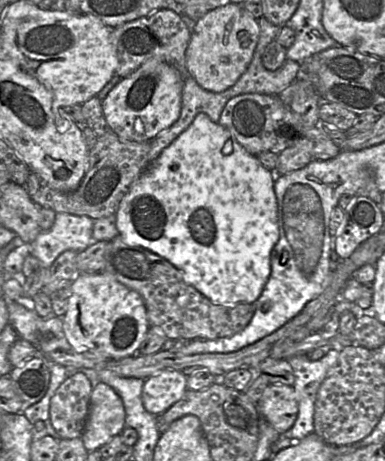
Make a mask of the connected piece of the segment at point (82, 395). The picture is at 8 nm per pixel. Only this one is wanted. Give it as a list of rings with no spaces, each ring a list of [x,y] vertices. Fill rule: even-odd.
[[[83,372],[64,380],[50,401],[50,420],[60,439],[80,438],[89,413],[93,384]]]

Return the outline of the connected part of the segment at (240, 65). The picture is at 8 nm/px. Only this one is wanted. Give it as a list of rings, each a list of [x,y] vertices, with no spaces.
[[[228,2],[197,20],[186,50],[186,68],[204,90],[220,93],[233,86],[247,70],[259,39],[258,19],[241,4]]]

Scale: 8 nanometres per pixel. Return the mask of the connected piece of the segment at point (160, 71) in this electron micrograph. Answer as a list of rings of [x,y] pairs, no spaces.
[[[150,59],[134,73],[122,78],[102,100],[103,116],[111,131],[121,140],[151,141],[178,120],[183,85],[176,69],[160,60]]]

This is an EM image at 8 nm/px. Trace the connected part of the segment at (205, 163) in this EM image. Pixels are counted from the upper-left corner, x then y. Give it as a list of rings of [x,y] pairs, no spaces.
[[[198,113],[190,126],[183,131],[149,165],[121,200],[115,213],[116,227],[122,241],[132,247],[141,247],[169,261],[182,275],[185,283],[218,305],[255,303],[260,297],[271,273],[271,252],[279,240],[277,199],[274,192],[275,172],[267,170],[257,156],[250,154],[219,123],[213,122],[205,113]]]

